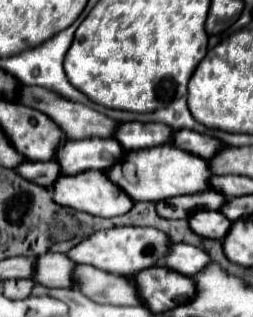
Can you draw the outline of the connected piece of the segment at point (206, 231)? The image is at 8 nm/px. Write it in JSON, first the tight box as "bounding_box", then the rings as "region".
{"bounding_box":[188,211,232,239],"region":[[[198,211],[188,223],[194,233],[208,239],[224,239],[232,227],[232,221],[220,211]]]}

